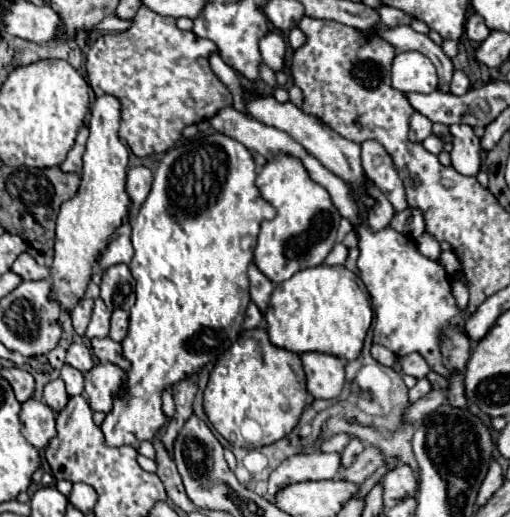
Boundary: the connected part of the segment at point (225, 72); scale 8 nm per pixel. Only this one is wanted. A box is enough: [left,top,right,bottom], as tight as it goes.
[209,53,245,111]

